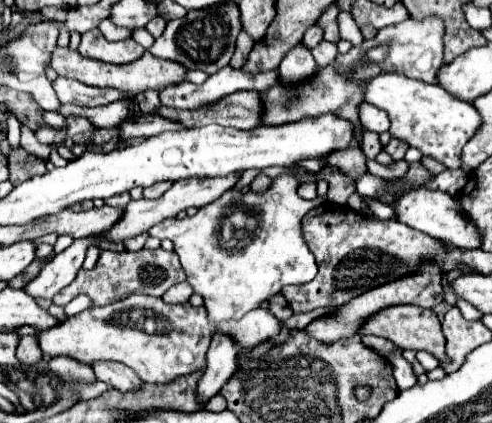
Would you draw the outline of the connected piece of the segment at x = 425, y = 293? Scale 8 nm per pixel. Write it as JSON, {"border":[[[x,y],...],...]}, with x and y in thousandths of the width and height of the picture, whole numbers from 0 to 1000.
{"border":[[[862,622],[850,645],[833,650],[833,655],[805,660],[805,664],[785,669],[785,674],[772,674],[764,683],[752,683],[752,688],[736,693],[732,702],[720,702],[720,712],[711,712],[711,716],[703,716],[695,726],[683,726],[679,745],[634,759],[622,773],[622,787],[630,797],[654,806],[654,811],[679,811],[679,806],[687,806],[695,797],[720,792],[728,783],[728,773],[736,768],[736,759],[744,759],[744,749],[752,749],[756,740],[768,740],[768,730],[780,730],[789,721],[841,716],[841,721],[854,721],[854,726],[882,726],[882,721],[894,721],[898,712],[902,712],[902,702],[898,702],[898,645],[894,645],[886,622]]]}

